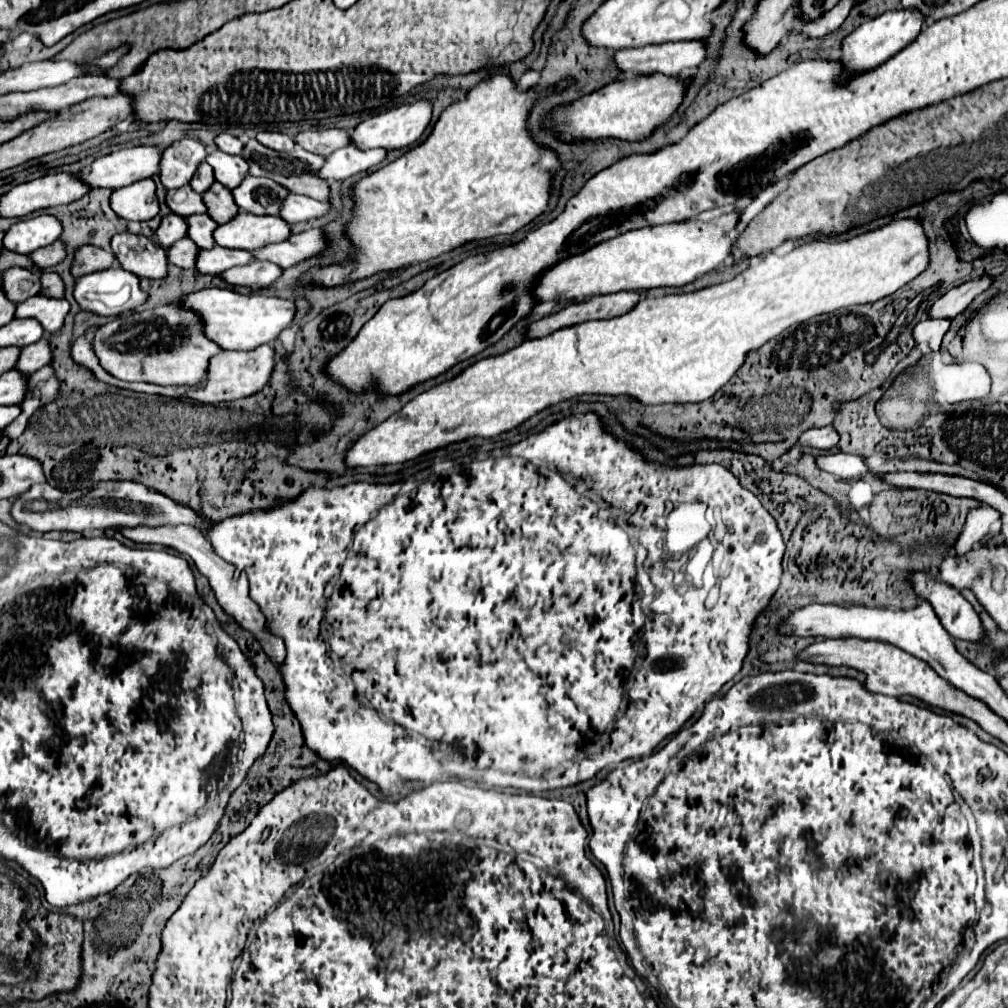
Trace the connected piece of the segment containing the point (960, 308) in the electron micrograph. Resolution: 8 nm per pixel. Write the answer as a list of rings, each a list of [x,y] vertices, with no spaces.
[[[980,278],[980,280],[970,280],[962,286],[956,286],[952,290],[948,290],[942,298],[938,298],[930,310],[928,316],[930,318],[946,318],[946,320],[954,320],[958,314],[962,314],[970,302],[982,294],[988,286],[992,284],[992,278]]]

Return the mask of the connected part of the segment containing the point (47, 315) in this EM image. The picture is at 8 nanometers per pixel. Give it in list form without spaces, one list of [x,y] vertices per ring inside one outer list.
[[[32,296],[20,304],[16,304],[14,318],[34,318],[42,324],[46,332],[56,332],[64,324],[64,316],[68,314],[70,304],[62,300],[52,300],[52,298],[40,298]]]

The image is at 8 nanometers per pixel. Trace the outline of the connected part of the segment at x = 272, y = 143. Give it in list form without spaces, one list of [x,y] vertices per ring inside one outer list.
[[[260,132],[256,138],[260,144],[276,152],[290,152],[294,148],[294,140],[282,132]]]

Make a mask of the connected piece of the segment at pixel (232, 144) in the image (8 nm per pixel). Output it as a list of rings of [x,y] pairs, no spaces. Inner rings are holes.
[[[222,132],[220,136],[216,136],[216,146],[222,150],[222,152],[226,152],[226,154],[240,154],[240,150],[244,148],[244,144],[236,138],[236,136],[230,136],[230,134],[226,134],[226,132]]]

